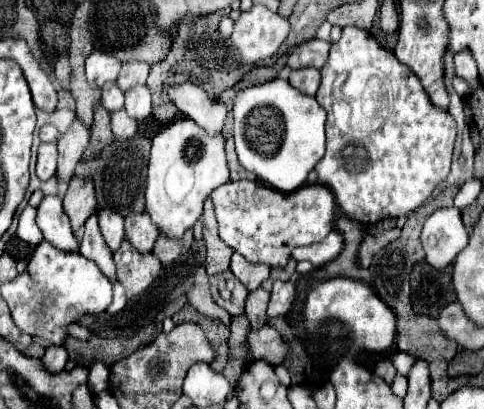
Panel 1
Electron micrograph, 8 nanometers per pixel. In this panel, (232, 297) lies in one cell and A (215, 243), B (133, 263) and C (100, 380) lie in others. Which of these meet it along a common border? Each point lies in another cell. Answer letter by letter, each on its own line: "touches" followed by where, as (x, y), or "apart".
A: touches (219, 273)
B: apart
C: apart

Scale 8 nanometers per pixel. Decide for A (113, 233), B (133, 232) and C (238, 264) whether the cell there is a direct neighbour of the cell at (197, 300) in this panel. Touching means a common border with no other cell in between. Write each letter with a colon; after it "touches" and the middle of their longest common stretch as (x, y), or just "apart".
A: apart
B: apart
C: apart

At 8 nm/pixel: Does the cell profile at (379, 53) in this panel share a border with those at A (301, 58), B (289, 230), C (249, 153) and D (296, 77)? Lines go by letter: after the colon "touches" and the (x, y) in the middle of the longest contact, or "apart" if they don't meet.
A: touches (328, 56)
B: touches (330, 191)
C: touches (324, 130)
D: touches (319, 83)

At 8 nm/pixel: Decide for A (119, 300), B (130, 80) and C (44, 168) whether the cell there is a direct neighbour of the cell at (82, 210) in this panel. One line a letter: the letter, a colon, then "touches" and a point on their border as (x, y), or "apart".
A: apart
B: apart
C: apart

